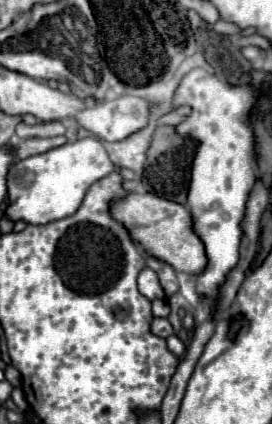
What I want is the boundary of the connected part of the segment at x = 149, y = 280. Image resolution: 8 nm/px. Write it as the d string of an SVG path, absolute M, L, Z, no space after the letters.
M146 267L146 269L140 271L140 275L138 275L138 289L150 301L152 299L166 299L164 291L162 291L162 285L158 281L158 275L150 267Z

